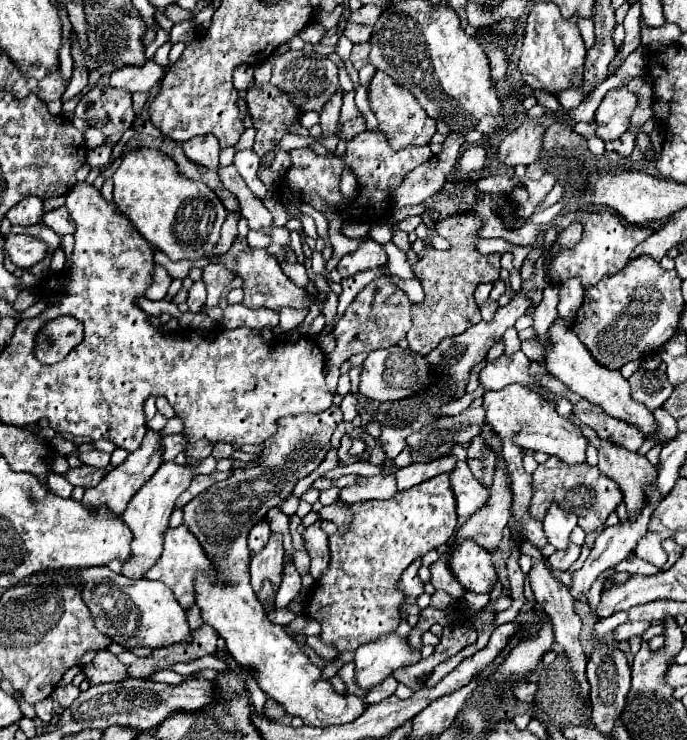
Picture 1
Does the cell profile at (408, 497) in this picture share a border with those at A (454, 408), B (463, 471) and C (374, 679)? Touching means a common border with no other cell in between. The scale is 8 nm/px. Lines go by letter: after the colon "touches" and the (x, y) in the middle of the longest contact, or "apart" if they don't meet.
A: apart
B: touches (453, 494)
C: touches (373, 641)

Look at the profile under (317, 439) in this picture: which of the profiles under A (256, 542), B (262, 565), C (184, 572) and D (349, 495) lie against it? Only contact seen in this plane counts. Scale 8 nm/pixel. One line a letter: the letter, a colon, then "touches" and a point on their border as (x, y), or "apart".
A: touches (248, 534)
B: touches (248, 575)
C: touches (207, 556)
D: apart

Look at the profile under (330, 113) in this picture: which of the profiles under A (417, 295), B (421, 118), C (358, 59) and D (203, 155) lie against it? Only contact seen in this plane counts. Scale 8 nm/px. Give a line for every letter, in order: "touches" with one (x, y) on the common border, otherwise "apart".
A: apart
B: apart
C: apart
D: apart

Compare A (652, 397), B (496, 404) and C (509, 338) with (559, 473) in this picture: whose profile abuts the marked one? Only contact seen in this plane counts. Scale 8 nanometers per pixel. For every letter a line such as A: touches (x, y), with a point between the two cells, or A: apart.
A: apart
B: touches (567, 461)
C: apart

